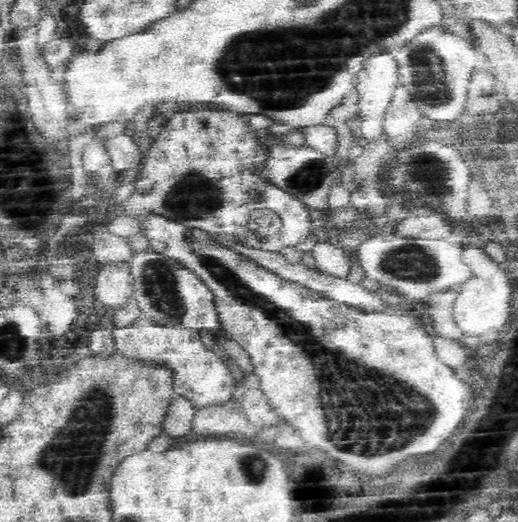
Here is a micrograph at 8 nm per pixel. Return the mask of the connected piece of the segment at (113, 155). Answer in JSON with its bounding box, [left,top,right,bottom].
[104,134,143,172]

